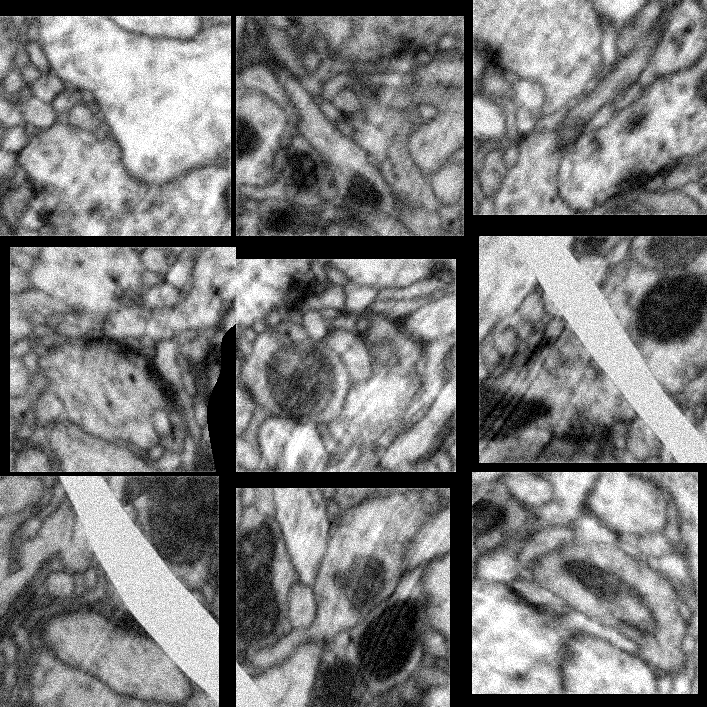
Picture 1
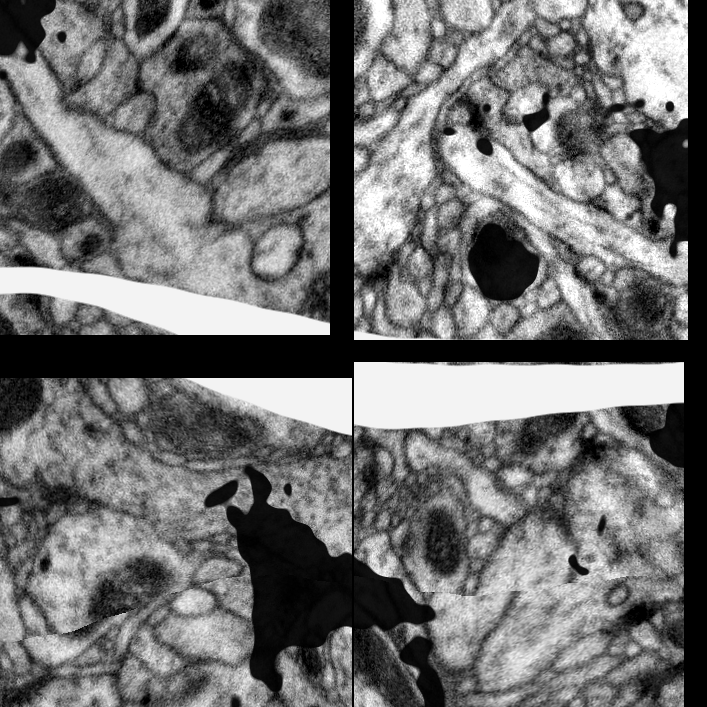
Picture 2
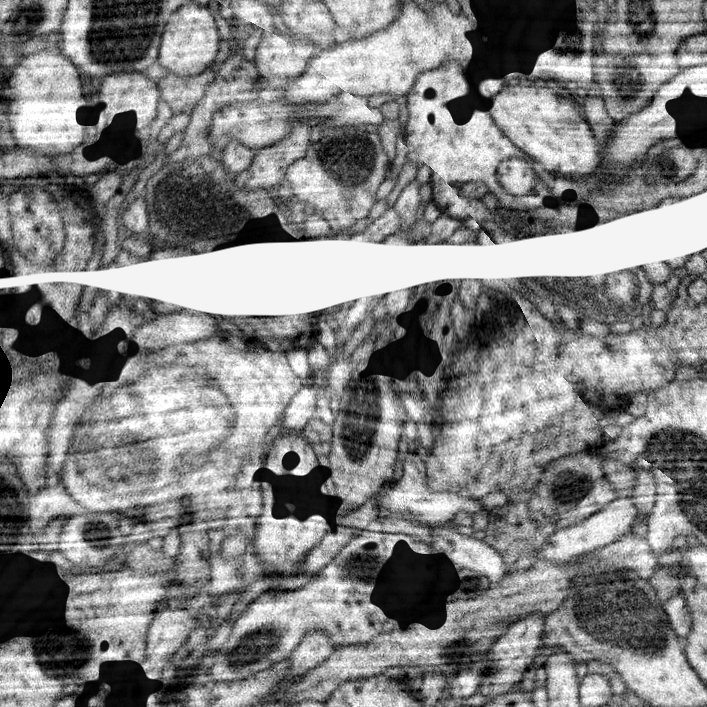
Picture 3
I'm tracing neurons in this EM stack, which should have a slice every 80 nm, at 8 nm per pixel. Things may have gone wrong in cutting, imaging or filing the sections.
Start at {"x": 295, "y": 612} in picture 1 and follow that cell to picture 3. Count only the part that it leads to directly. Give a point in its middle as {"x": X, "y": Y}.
{"x": 699, "y": 51}

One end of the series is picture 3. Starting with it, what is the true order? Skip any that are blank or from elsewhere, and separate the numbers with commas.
3, 2, 1

